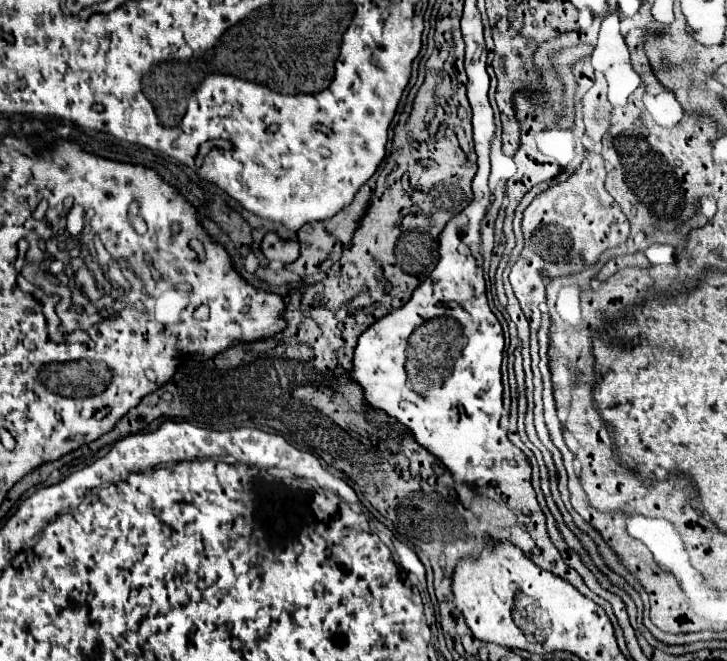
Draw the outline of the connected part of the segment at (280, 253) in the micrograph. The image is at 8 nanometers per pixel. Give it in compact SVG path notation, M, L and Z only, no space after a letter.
M267 234L261 242L261 252L269 262L281 262L291 264L299 258L299 244L297 242L285 242L277 234Z

